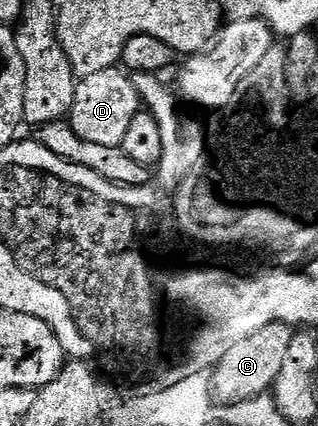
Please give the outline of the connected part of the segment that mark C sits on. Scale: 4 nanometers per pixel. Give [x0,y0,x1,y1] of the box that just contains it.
[212,323,294,403]

